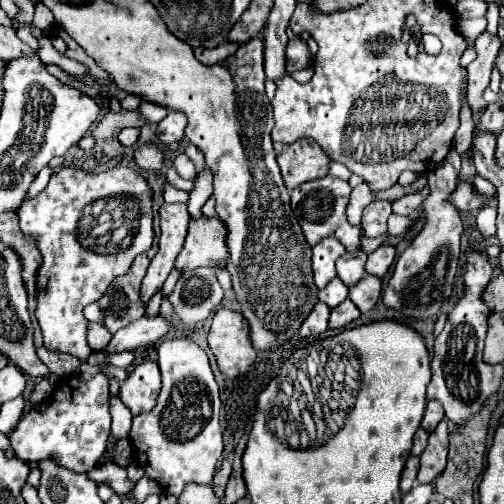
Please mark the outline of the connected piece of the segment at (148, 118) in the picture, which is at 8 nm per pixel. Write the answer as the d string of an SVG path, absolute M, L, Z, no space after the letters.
M142 101L140 107L138 107L138 115L146 123L160 123L168 115L168 109L160 107L160 105L154 105L154 103L148 103L148 101Z

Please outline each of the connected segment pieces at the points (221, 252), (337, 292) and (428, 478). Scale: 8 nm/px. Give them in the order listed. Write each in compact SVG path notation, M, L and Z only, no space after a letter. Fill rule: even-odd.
M218 217L190 221L186 243L176 257L176 267L192 271L196 267L216 267L216 263L226 265L228 247L226 247L226 227Z
M336 277L336 279L332 279L322 291L320 291L320 301L324 301L330 309L332 307L336 307L336 305L340 305L346 297L348 297L348 287Z
M438 423L438 427L430 433L428 447L420 455L420 469L418 469L418 483L434 483L434 479L446 467L448 455L448 427L446 423Z

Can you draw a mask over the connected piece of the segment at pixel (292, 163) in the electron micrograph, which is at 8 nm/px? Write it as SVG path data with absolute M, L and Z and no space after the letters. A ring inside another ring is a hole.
M298 139L278 155L278 165L286 187L294 189L300 183L328 175L330 157L320 151L318 143L312 139Z

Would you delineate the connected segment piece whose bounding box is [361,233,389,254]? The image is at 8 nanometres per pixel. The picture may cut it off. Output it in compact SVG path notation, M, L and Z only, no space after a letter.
M385 233L384 235L370 239L366 237L364 234L361 236L361 250L365 252L366 254L372 253L372 251L376 250L380 245L384 244L386 242L386 239L388 238L388 233Z

